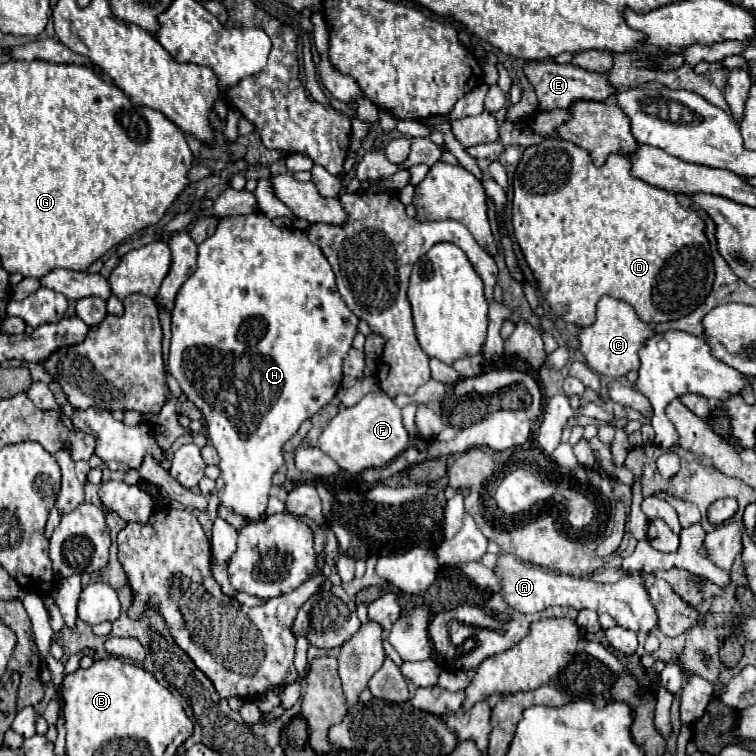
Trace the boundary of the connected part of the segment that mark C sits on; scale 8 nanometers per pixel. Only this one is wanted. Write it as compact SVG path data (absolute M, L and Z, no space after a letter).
M601 297L597 305L595 323L579 331L581 353L585 355L589 367L609 377L621 377L633 369L639 369L639 349L651 337L653 337L653 329L649 327L649 323L641 321L631 305L613 297Z

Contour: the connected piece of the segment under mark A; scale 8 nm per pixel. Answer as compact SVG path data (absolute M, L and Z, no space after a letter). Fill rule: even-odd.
M501 553L499 555L493 573L501 581L499 593L501 593L503 601L519 613L539 613L539 611L543 611L551 605L561 605L561 607L573 607L577 611L591 609L591 611L597 611L597 613L607 613L621 627L637 631L637 633L639 631L649 631L657 625L655 607L651 605L649 593L645 591L643 581L637 573L627 575L613 585L605 585L605 583L595 583L595 581L585 579L585 577L573 577L573 575L553 573L553 571L547 571L547 569L527 567L511 553Z

